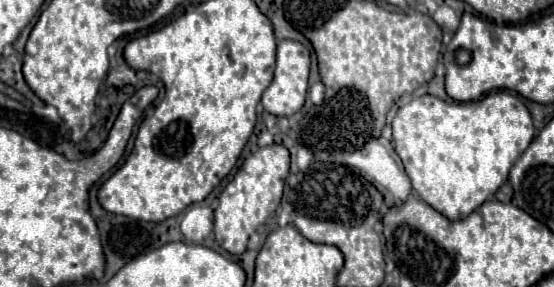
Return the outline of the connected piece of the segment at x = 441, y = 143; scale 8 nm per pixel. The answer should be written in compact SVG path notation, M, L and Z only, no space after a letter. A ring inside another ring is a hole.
M496 91L470 103L446 103L434 95L414 97L400 105L392 121L394 151L402 159L412 189L452 221L468 217L498 191L532 137L530 111L508 91Z

